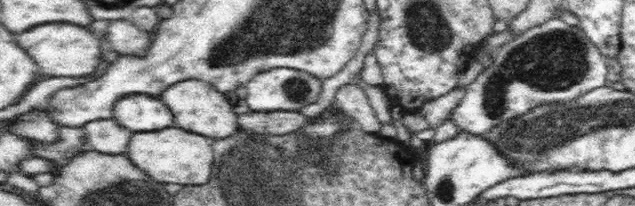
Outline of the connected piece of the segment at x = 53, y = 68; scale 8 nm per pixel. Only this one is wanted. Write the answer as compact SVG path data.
M44 24L32 28L32 32L24 32L24 36L16 36L22 48L28 48L28 54L38 62L40 70L50 76L86 76L94 72L94 68L102 62L100 56L100 40L90 30L76 24Z

